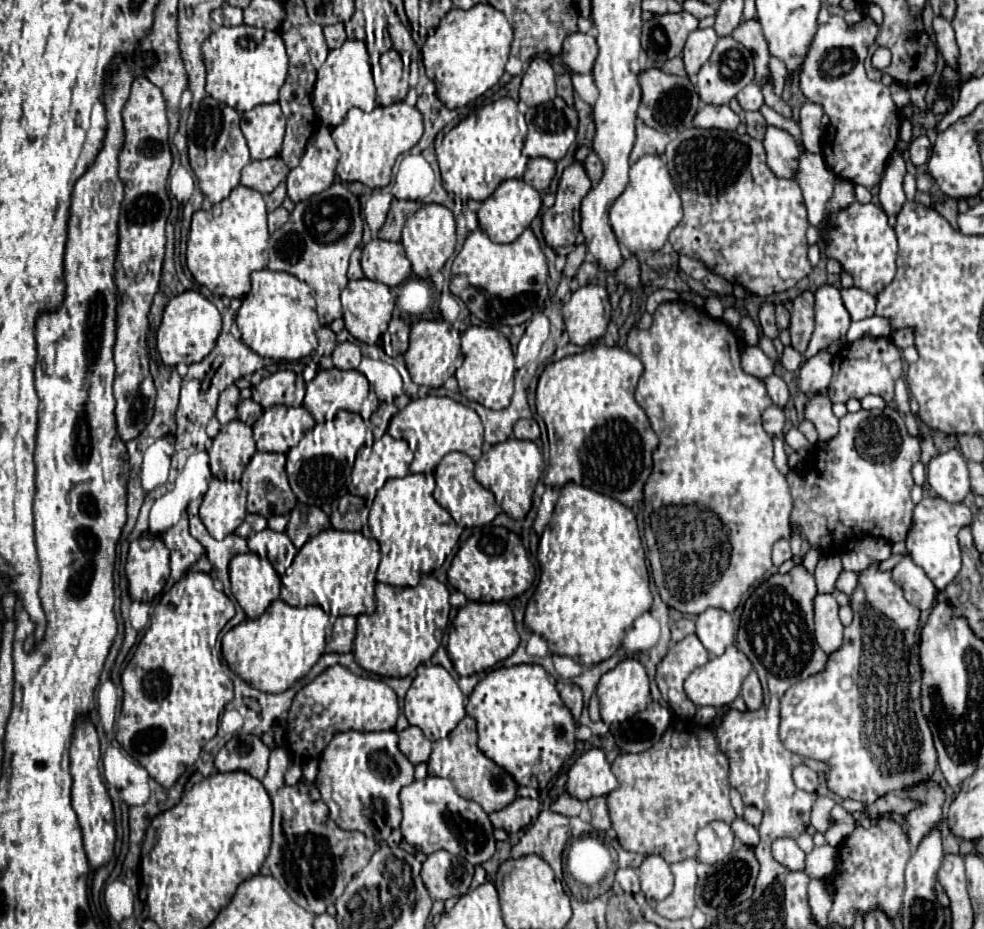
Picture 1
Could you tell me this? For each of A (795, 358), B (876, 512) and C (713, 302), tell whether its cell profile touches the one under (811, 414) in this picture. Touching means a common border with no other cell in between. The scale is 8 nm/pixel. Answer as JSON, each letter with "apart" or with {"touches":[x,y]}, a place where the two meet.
{"A":"apart","B":{"touches":[835,435]},"C":"apart"}

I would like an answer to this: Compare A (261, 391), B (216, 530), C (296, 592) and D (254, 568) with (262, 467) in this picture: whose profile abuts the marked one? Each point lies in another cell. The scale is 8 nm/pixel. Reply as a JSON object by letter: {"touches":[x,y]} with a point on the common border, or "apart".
{"A":"apart","B":{"touches":[246,496]},"C":"apart","D":"apart"}

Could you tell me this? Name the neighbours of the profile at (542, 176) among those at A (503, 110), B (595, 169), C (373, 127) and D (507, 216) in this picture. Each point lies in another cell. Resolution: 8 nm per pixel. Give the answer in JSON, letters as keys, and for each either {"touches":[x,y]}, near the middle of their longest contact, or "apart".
{"A":{"touches":[525,168]},"B":"apart","C":"apart","D":{"touches":[530,185]}}

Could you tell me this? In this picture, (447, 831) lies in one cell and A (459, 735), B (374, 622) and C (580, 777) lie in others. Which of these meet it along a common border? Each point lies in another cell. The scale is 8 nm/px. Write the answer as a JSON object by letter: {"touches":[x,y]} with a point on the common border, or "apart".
{"A":{"touches":[458,793]},"B":"apart","C":"apart"}

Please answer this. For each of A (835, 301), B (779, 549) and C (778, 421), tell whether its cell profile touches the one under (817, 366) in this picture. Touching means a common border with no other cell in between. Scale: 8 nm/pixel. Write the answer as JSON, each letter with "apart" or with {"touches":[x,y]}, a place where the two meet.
{"A":{"touches":[814,355]},"B":"apart","C":"apart"}

